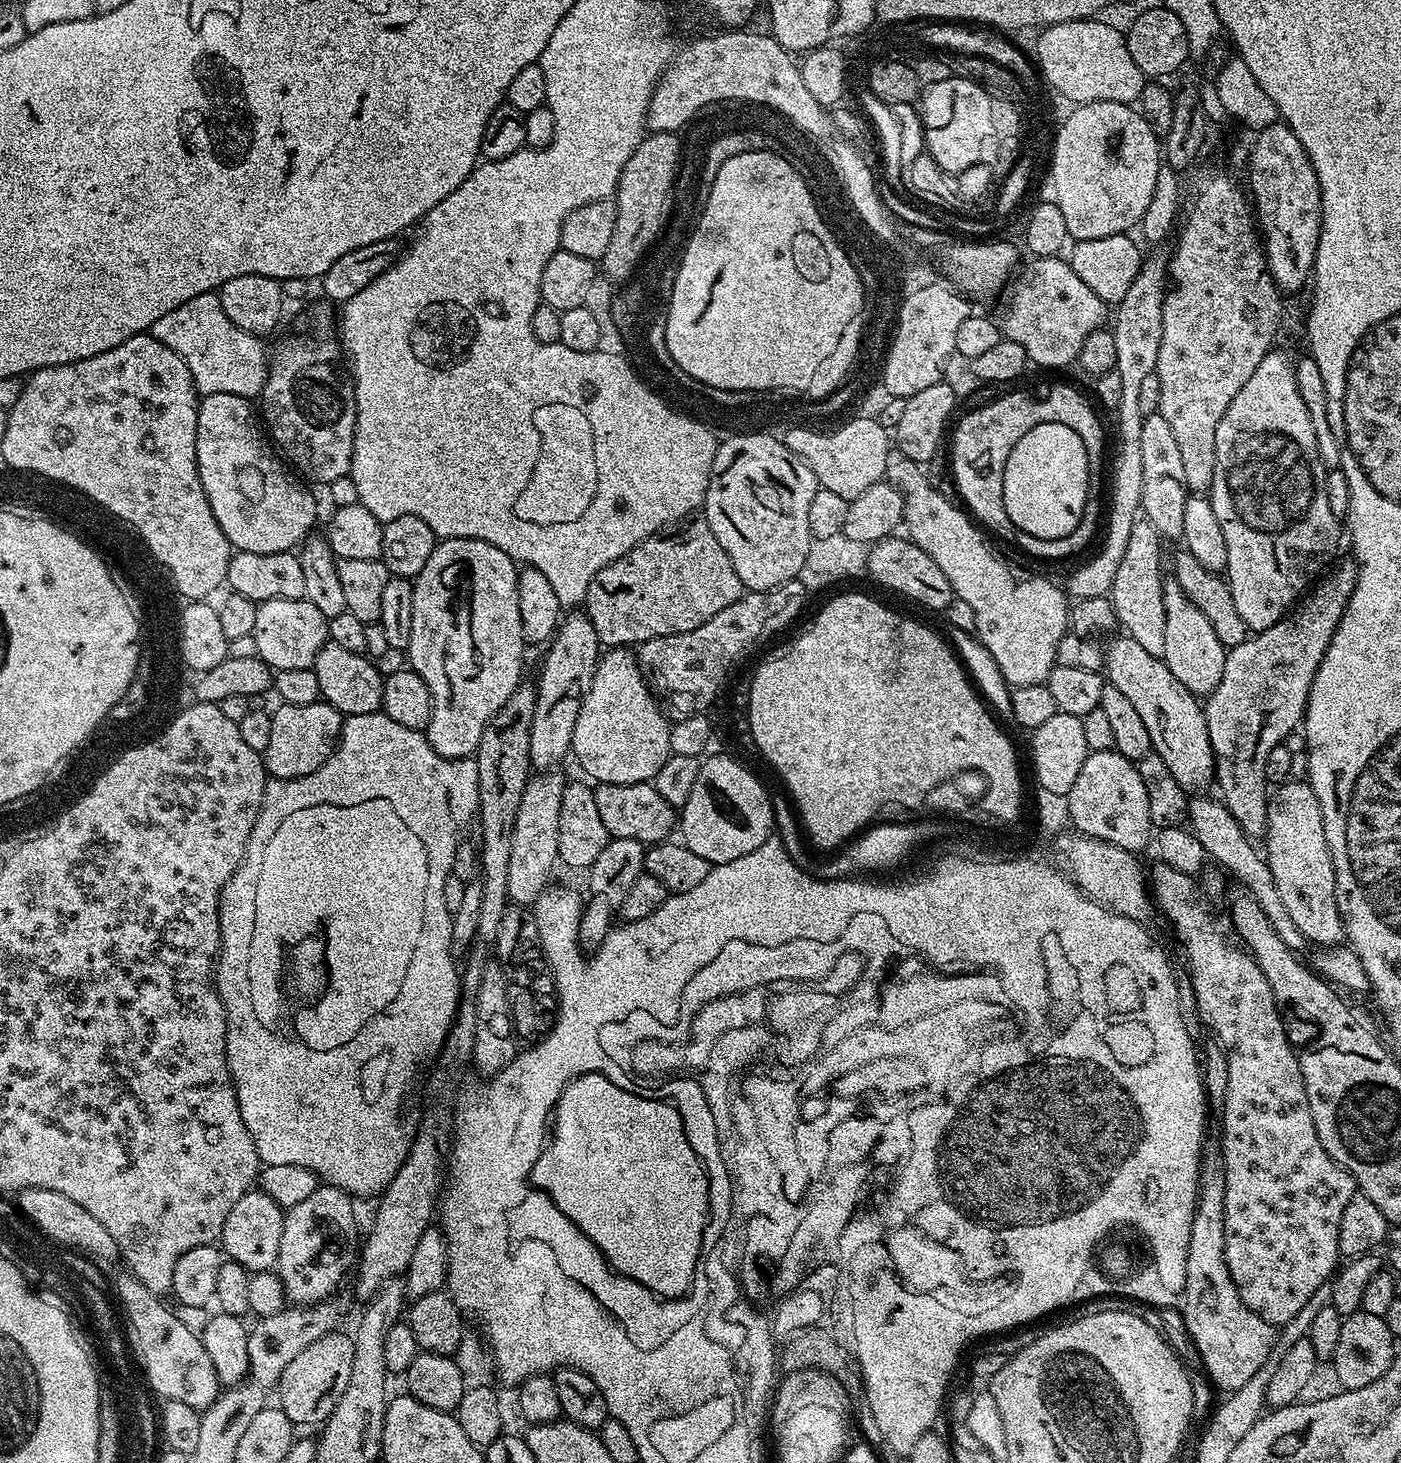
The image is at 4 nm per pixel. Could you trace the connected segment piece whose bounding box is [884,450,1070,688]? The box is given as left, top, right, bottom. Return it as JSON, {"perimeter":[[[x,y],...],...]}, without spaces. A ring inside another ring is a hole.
{"perimeter":[[[898,450],[889,451],[888,457],[886,458],[886,470],[884,475],[886,477],[887,483],[894,485],[894,487],[900,490],[900,493],[904,495],[904,518],[902,521],[903,527],[906,529],[908,527],[908,532],[906,531],[907,539],[911,540],[913,544],[918,545],[920,549],[926,554],[930,554],[930,558],[934,558],[934,562],[938,562],[939,568],[942,569],[942,574],[946,574],[946,578],[950,582],[952,591],[954,593],[955,599],[963,600],[971,605],[971,609],[974,610],[974,622],[976,623],[975,635],[980,640],[982,646],[986,648],[994,656],[995,662],[998,664],[998,668],[1002,672],[1005,678],[1005,682],[1009,684],[1012,688],[1017,688],[1018,686],[1034,686],[1035,684],[1045,683],[1048,679],[1048,675],[1051,674],[1052,669],[1056,667],[1056,651],[1058,650],[1059,643],[1062,642],[1064,633],[1069,629],[1070,623],[1070,600],[1066,595],[1065,589],[1060,588],[1056,584],[1051,584],[1048,580],[1043,580],[1040,576],[1027,576],[1024,572],[1015,572],[994,549],[988,545],[989,537],[985,535],[983,531],[978,527],[977,521],[973,519],[971,515],[963,507],[955,508],[930,481],[924,477],[925,469],[913,462],[910,458],[906,458],[906,454],[902,454]]]}

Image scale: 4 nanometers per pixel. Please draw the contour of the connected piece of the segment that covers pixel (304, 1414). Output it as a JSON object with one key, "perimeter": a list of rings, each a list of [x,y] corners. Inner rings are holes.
{"perimeter":[[[344,1330],[328,1332],[318,1342],[310,1342],[306,1350],[297,1356],[282,1370],[278,1393],[278,1407],[290,1418],[293,1426],[300,1424],[323,1425],[328,1415],[338,1406],[346,1386],[350,1383],[350,1373],[354,1366],[354,1342],[351,1335]]]}

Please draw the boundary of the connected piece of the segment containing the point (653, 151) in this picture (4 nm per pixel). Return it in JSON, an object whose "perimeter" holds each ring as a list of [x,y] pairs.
{"perimeter":[[[652,132],[645,135],[640,145],[630,154],[630,162],[620,175],[620,185],[616,187],[616,221],[614,222],[614,235],[610,237],[610,247],[606,250],[602,261],[602,272],[612,280],[628,282],[633,279],[632,271],[640,264],[640,259],[655,245],[656,236],[663,230],[670,220],[670,201],[673,199],[676,187],[676,174],[682,163],[682,151],[680,152],[681,137],[675,132]]]}

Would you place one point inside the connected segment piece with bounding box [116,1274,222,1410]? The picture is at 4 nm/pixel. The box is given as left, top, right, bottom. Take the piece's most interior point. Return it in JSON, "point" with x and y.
{"point":[175,1362]}

